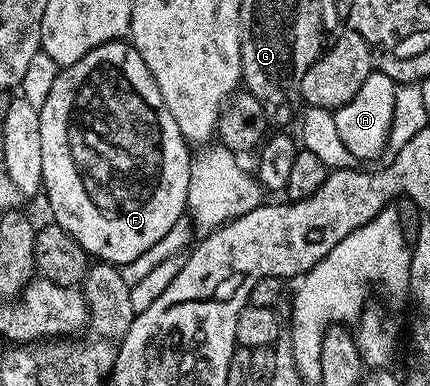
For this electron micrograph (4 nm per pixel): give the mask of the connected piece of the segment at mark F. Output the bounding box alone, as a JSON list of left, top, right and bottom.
[40,41,191,265]

